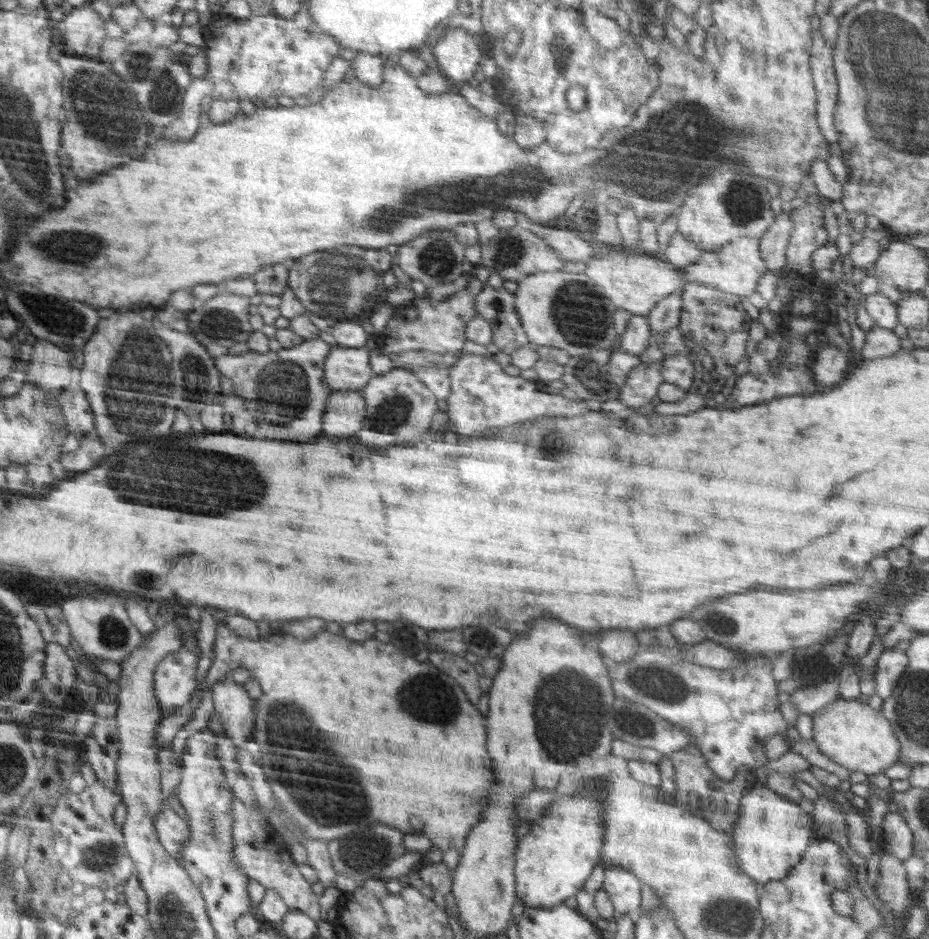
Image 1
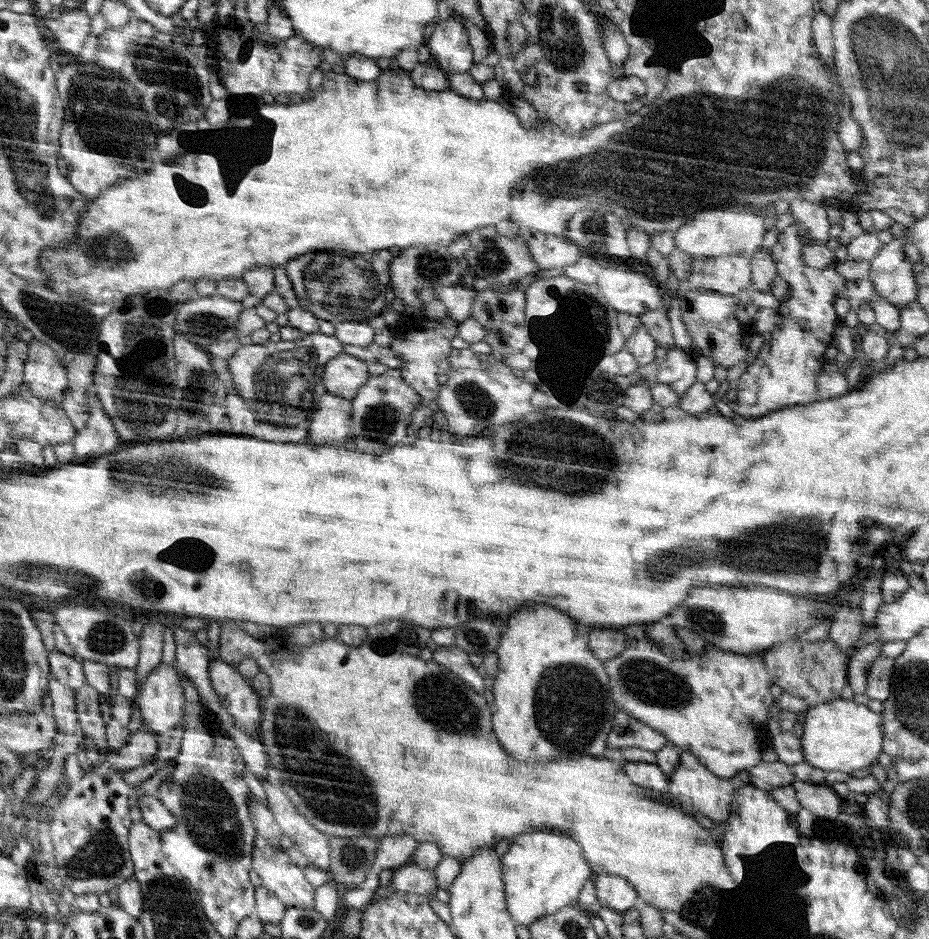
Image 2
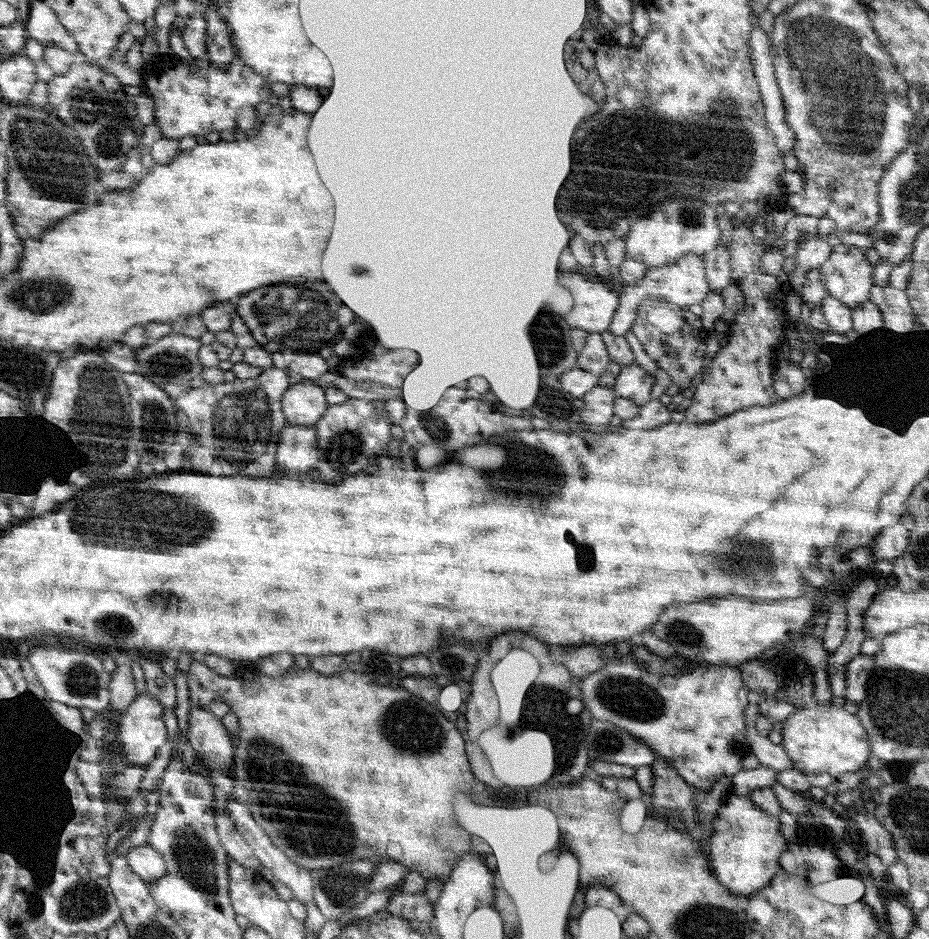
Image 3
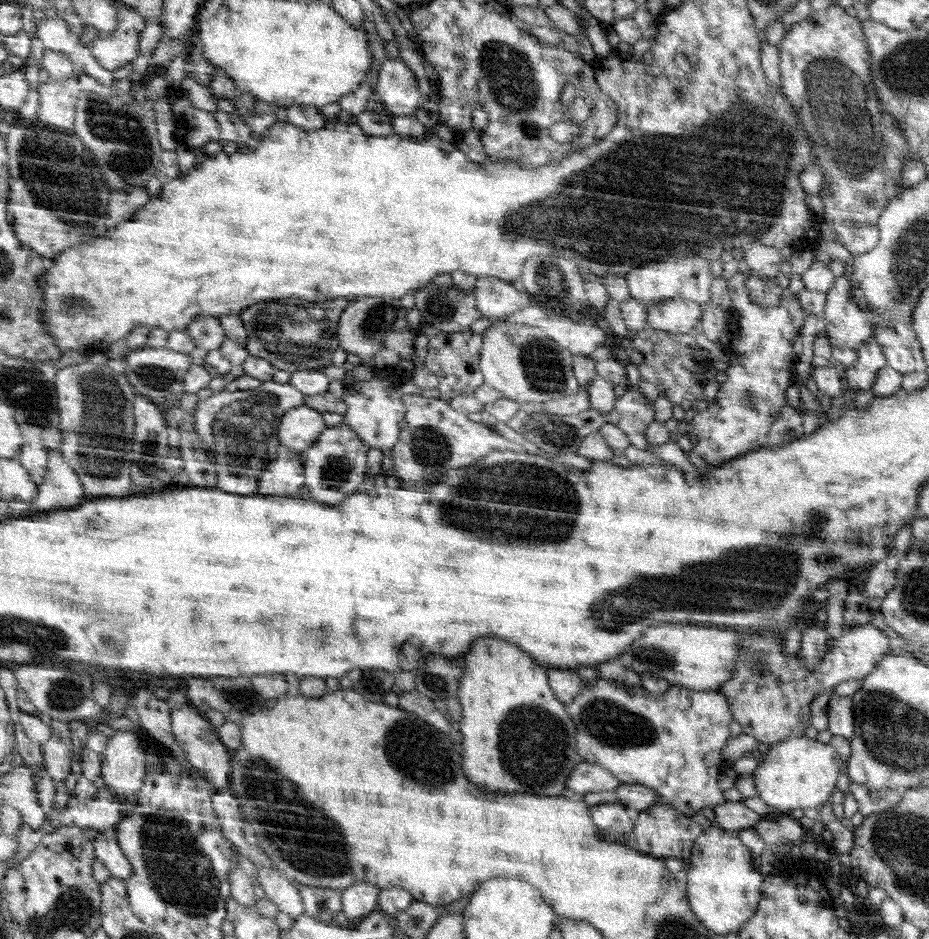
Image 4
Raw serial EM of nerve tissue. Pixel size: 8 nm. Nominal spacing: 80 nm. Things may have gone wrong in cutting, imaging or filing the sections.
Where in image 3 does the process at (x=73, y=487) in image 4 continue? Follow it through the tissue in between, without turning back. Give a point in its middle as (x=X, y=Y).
(x=52, y=491)

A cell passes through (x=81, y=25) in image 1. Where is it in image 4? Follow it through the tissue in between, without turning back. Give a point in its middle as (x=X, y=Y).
(x=9, y=91)

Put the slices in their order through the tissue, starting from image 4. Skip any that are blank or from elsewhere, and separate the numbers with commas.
4, 2, 3, 1

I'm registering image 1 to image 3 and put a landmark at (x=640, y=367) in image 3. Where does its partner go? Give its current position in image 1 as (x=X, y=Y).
(x=684, y=353)

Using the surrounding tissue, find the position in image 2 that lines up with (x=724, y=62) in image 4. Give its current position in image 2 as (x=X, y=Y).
(x=777, y=24)

